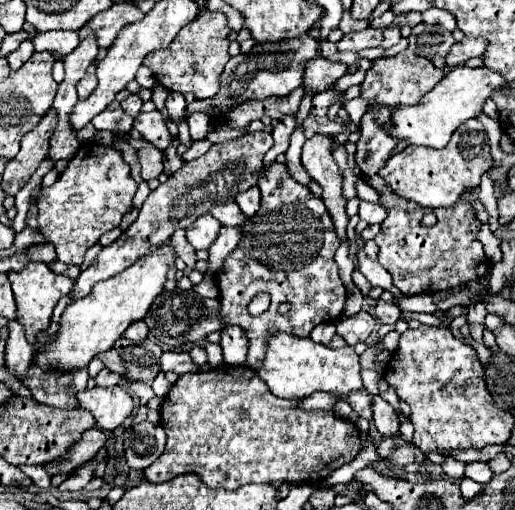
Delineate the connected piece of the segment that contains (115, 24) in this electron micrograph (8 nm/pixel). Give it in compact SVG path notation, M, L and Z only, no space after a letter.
M115 3L111 5L107 11L97 13L81 31L79 37L83 39L89 33L97 35L99 47L109 49L113 45L113 39L117 37L117 31L129 23L135 23L137 19L141 19L143 11L131 3Z

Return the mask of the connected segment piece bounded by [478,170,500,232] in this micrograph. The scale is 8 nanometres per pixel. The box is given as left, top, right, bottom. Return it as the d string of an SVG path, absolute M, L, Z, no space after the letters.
M490 170L484 173L481 177L481 183L478 190L478 198L484 203L485 210L489 215L490 229L495 232L499 225L498 218L498 206L497 199L494 196L494 188L492 184L492 179L490 175Z

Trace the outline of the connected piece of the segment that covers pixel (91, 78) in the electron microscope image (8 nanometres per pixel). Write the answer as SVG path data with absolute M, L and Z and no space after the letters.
M87 73L77 83L77 95L79 95L79 99L87 99L95 89L97 89L97 77L95 77L95 73Z

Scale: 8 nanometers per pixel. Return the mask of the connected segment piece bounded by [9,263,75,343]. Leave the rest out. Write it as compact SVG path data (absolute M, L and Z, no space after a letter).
M29 263L23 271L9 273L9 281L11 281L13 293L15 293L15 301L17 301L17 321L23 323L27 341L35 343L37 335L47 331L57 301L71 293L75 279L65 277L65 275L55 275L53 271L49 271L49 267L45 263Z

